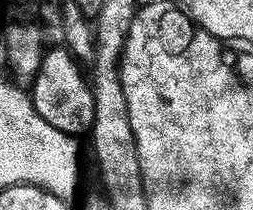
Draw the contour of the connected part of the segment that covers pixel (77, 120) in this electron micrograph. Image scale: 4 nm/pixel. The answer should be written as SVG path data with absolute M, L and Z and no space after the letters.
M63 45L46 52L43 65L35 75L33 86L29 89L31 104L37 113L44 117L51 128L59 129L69 137L86 136L92 127L96 115L95 93L92 84L79 72L80 64Z

